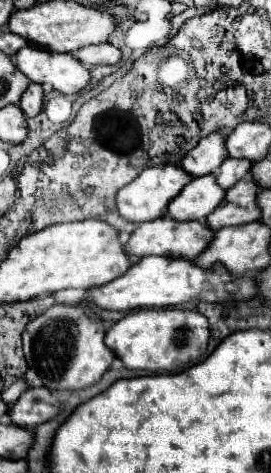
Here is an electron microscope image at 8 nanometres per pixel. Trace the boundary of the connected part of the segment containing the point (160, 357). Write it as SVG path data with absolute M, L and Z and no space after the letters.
M138 310L118 320L104 336L104 344L130 370L180 372L198 362L208 346L208 320L194 310Z

